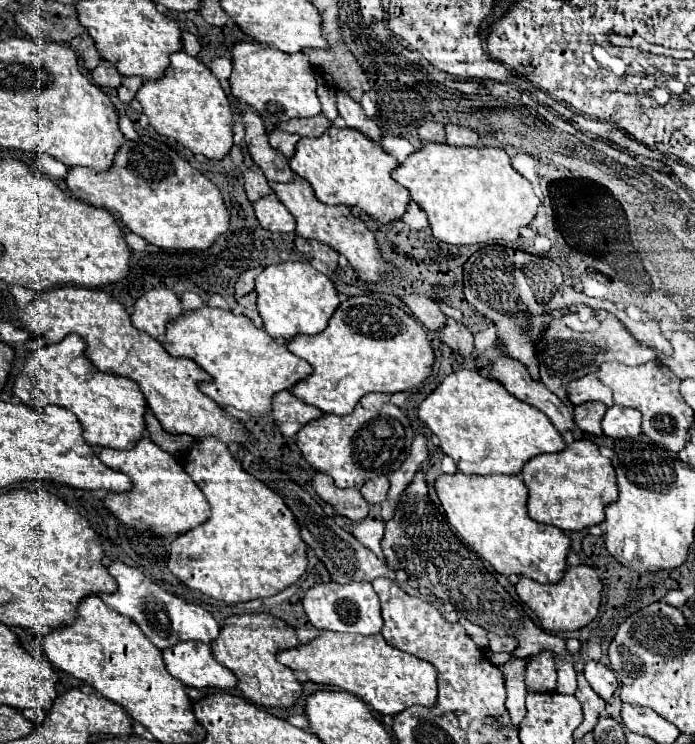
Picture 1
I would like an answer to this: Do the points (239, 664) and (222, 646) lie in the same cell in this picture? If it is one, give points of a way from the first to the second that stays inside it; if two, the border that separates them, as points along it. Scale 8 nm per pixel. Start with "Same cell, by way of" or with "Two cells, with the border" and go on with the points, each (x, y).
Same cell, by way of (226, 657)

